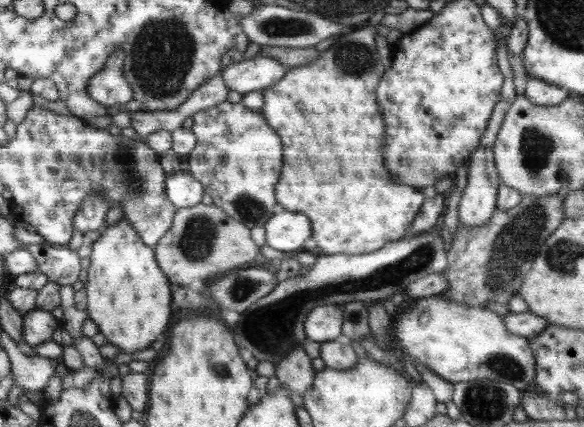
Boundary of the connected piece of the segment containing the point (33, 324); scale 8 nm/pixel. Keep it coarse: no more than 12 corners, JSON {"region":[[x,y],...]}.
{"region":[[37,308],[22,319],[23,341],[31,346],[53,339],[61,324]]}

